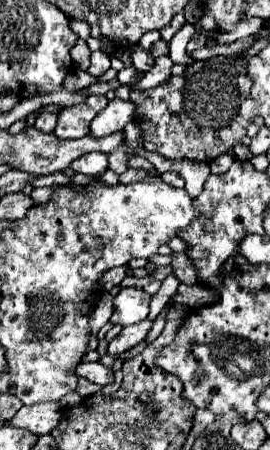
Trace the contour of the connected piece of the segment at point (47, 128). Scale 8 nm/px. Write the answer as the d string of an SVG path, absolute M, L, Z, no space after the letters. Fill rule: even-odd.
M43 111L43 113L35 119L35 129L43 131L43 133L53 133L55 125L57 125L57 113Z

